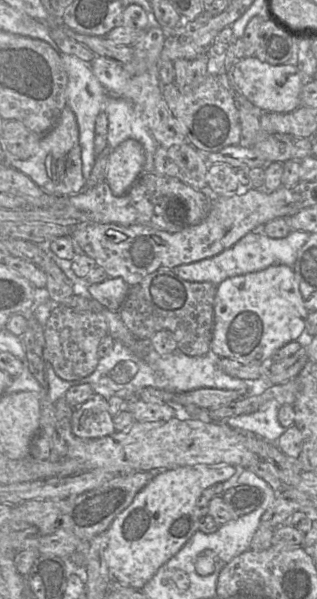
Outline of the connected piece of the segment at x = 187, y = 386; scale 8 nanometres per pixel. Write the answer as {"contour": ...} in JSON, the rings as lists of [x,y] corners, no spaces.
{"contour":[[[114,340],[112,351],[99,359],[96,369],[90,375],[75,381],[62,380],[55,374],[51,364],[46,362],[45,375],[48,387],[45,390],[45,397],[48,403],[55,403],[58,399],[64,398],[70,387],[81,384],[91,385],[94,393],[103,396],[106,400],[114,394],[124,397],[124,393],[128,391],[145,387],[154,387],[169,392],[187,392],[199,388],[248,392],[254,387],[260,387],[255,380],[243,380],[222,371],[217,364],[219,358],[221,357],[214,356],[211,351],[203,356],[188,356],[178,348],[170,354],[159,355],[150,346],[148,354],[144,358],[140,358],[120,341]]]}

